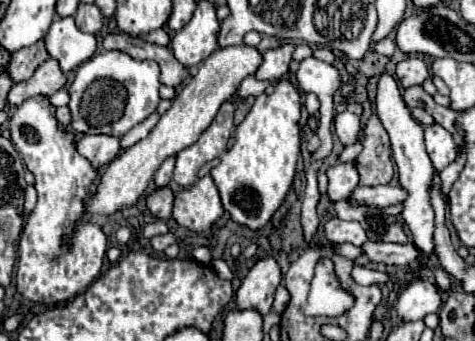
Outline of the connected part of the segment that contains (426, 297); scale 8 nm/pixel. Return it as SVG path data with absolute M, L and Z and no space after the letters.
M425 279L411 281L397 297L397 313L403 321L417 321L429 313L437 313L441 309L439 287Z

